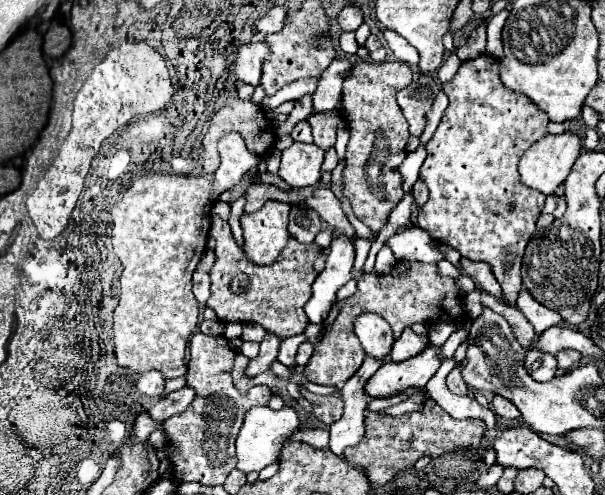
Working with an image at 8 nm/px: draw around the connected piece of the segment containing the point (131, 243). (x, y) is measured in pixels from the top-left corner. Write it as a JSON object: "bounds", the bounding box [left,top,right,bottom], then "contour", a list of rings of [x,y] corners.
{"bounds":[110,132,260,378],"contour":[[[238,132],[223,136],[218,151],[221,163],[212,182],[192,175],[140,176],[124,192],[116,208],[110,209],[112,246],[124,266],[118,306],[114,310],[114,346],[118,362],[132,368],[136,374],[160,370],[166,378],[186,376],[186,344],[198,320],[198,302],[192,294],[192,272],[206,252],[212,206],[222,192],[239,184],[260,160],[247,150]]]}

